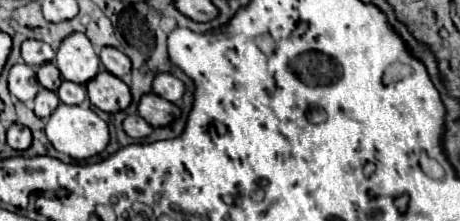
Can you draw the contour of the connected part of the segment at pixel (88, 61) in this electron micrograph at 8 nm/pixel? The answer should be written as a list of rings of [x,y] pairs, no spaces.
[[[75,32],[63,40],[57,50],[55,64],[61,76],[75,84],[87,84],[99,74],[99,56],[85,34]]]

